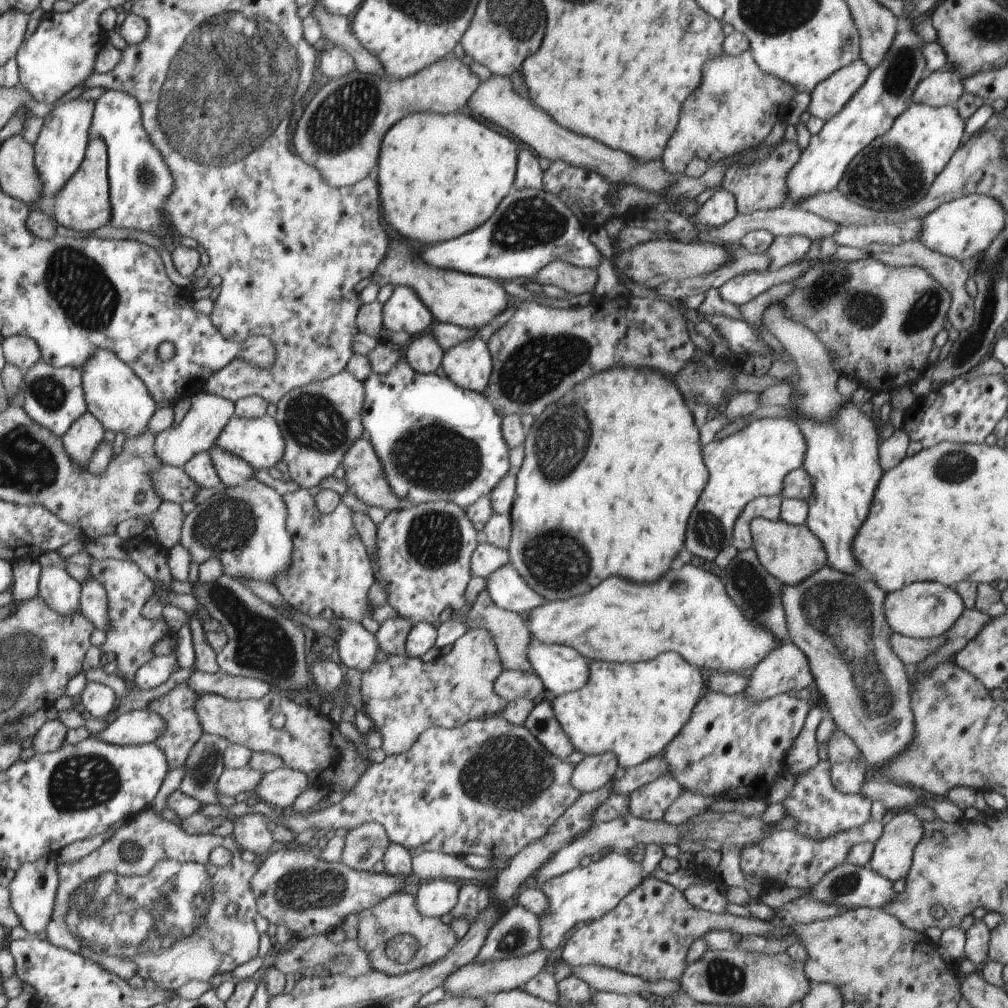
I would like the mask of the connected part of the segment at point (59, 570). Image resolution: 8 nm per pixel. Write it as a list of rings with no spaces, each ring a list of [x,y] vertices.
[[[45,566],[38,572],[39,596],[62,616],[72,616],[81,610],[82,585],[61,566]]]

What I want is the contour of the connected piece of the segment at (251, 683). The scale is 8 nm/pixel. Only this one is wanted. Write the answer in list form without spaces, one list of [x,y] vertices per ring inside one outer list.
[[[222,669],[216,673],[196,671],[186,680],[186,684],[199,694],[212,692],[234,700],[234,702],[262,700],[272,689],[269,684],[262,682],[262,680],[231,675]]]

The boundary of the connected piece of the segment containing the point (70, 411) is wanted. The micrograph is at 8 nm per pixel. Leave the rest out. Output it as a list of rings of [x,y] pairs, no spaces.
[[[48,361],[36,362],[24,372],[22,406],[38,425],[49,428],[56,436],[64,436],[71,426],[87,411],[83,390],[83,371],[72,366],[56,368]]]

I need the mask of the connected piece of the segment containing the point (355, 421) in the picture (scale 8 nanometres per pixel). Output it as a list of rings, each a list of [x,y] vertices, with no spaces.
[[[344,369],[342,372],[307,384],[306,386],[292,389],[282,397],[277,404],[276,422],[279,424],[280,432],[283,433],[286,450],[284,450],[284,462],[288,466],[291,480],[300,487],[309,489],[318,485],[324,478],[332,477],[334,470],[342,464],[344,454],[348,448],[365,436],[362,424],[362,412],[364,408],[364,383],[354,378],[350,372]]]

